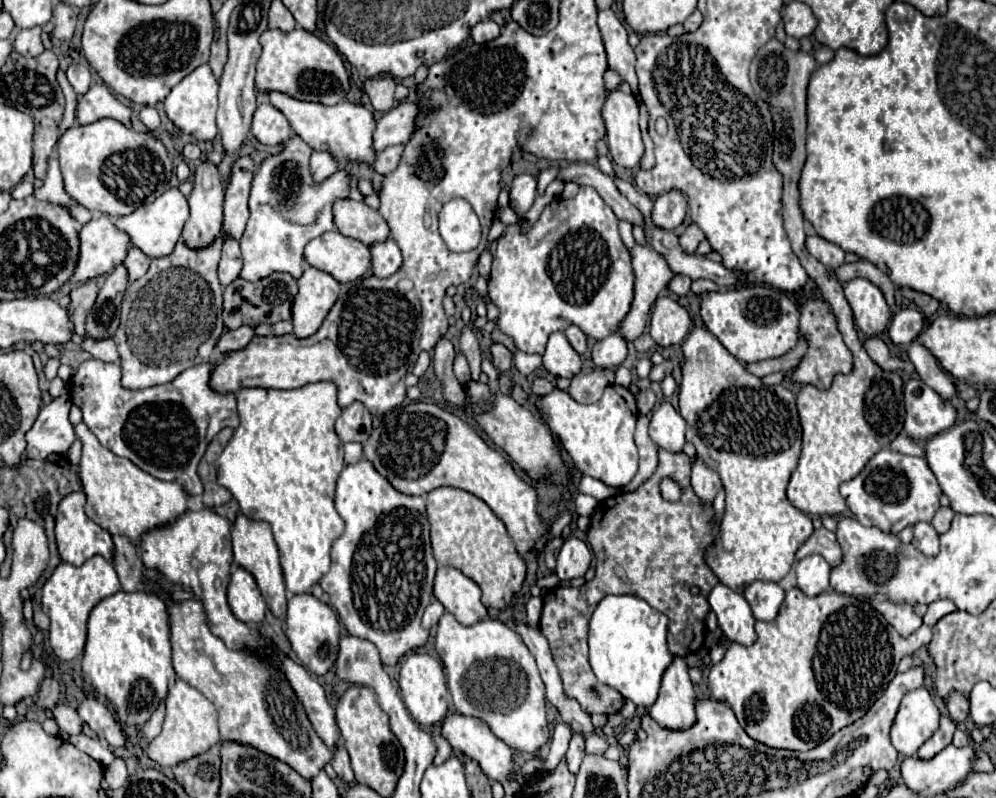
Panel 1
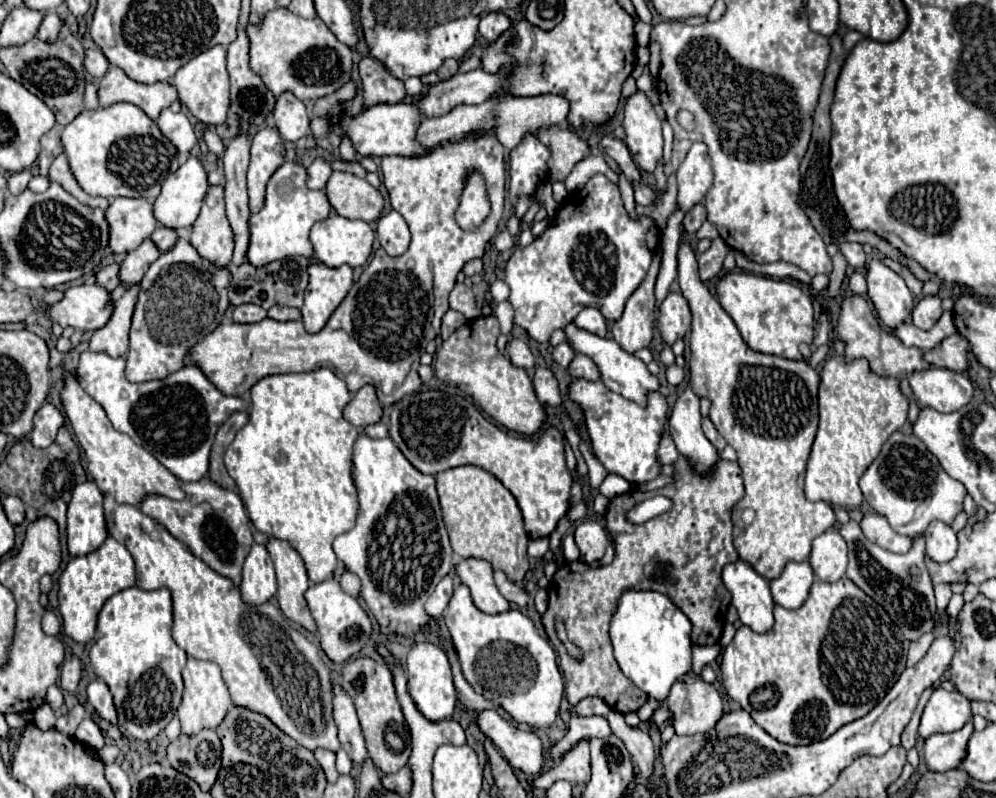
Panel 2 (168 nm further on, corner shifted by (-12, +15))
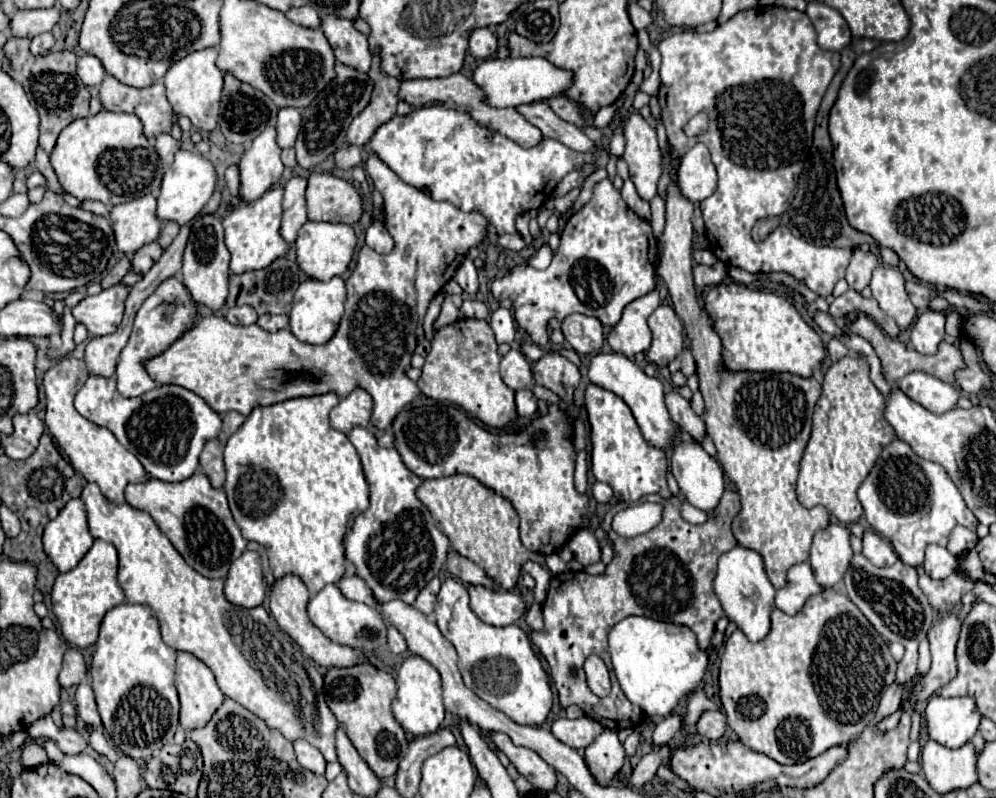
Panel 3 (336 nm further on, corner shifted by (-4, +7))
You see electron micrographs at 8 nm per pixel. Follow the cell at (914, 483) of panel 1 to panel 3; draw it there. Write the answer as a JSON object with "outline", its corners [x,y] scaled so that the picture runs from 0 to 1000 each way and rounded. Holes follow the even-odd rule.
{"outline":[[[902,549],[886,564],[886,571],[882,574],[876,591],[861,614],[861,627],[867,637],[871,657],[884,672],[896,679],[906,704],[918,712],[928,707],[930,684],[934,682],[950,684],[958,659],[970,659],[976,667],[982,659],[980,647],[970,634],[964,614],[954,602],[950,589],[940,579],[926,576],[924,571],[918,569],[918,564],[910,554]],[[932,604],[934,604],[934,624],[932,624]]]}

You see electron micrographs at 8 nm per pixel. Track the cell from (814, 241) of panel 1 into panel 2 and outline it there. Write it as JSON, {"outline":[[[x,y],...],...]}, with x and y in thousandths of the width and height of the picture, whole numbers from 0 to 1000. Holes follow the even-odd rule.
{"outline":[[[843,303],[841,306],[843,316],[847,318],[849,328],[853,331],[853,336],[861,338],[861,336],[867,336],[867,328],[869,328],[869,318],[865,313],[865,306],[859,306],[859,303]]]}

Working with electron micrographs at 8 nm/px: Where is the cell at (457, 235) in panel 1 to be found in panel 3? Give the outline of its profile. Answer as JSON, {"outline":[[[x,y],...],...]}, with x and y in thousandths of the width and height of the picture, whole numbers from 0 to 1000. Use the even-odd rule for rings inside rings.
{"outline":[[[444,130],[420,135],[410,145],[396,145],[378,163],[378,170],[367,183],[408,231],[430,241],[436,251],[452,248],[466,266],[482,266],[498,286],[500,296],[520,293],[518,271],[542,258],[570,216],[596,203],[604,193],[602,183],[584,193],[554,173],[544,173],[538,183],[524,185],[508,170],[482,158],[470,140]]]}

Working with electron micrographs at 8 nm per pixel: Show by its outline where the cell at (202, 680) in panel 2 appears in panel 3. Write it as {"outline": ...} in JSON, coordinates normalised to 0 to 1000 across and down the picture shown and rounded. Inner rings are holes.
{"outline":[[[179,817],[177,862],[181,870],[181,910],[185,915],[203,912],[225,880],[213,840],[191,817]]]}

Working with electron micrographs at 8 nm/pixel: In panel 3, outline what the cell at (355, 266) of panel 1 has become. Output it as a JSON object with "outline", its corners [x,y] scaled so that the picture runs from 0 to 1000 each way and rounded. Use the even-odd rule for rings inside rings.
{"outline":[[[307,278],[297,298],[297,328],[309,348],[331,351],[333,346],[341,346],[349,336],[355,311],[357,311],[357,293],[353,283],[333,278]]]}

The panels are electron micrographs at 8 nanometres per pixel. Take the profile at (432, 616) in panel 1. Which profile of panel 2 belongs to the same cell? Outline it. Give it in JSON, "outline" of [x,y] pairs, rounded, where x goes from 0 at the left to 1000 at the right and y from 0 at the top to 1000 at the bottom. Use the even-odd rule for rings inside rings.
{"outline":[[[446,722],[446,727],[438,734],[438,739],[434,742],[434,747],[430,749],[428,754],[428,767],[436,774],[442,774],[444,767],[450,762],[450,754],[454,749],[454,742],[456,742],[456,732],[454,732],[454,724],[452,722]]]}

